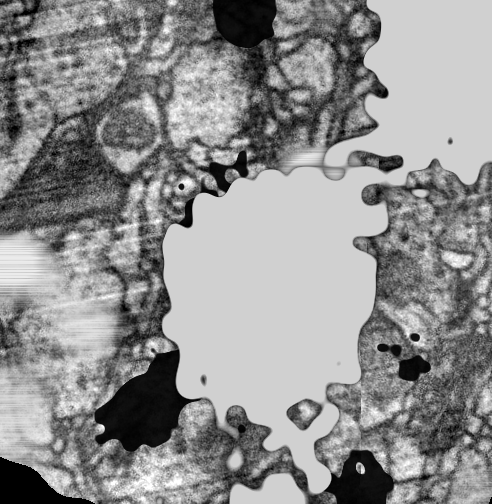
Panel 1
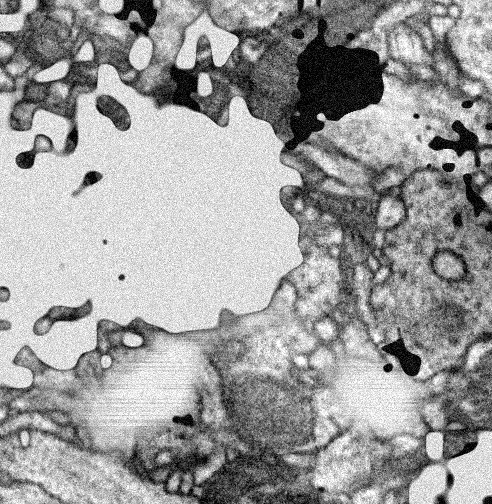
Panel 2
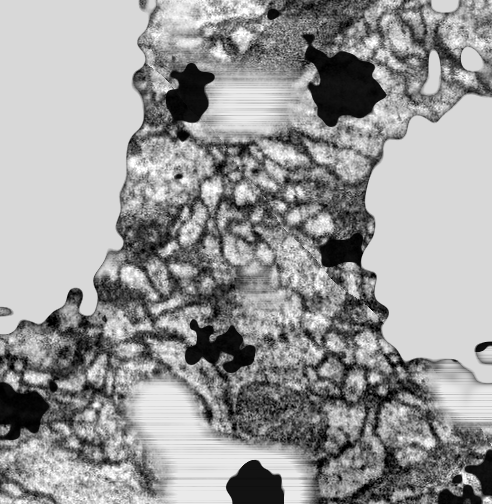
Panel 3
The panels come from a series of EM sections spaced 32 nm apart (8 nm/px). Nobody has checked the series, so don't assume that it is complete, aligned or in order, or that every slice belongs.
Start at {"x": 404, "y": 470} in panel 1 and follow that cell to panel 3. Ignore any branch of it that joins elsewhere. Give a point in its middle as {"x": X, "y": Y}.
{"x": 341, "y": 479}

